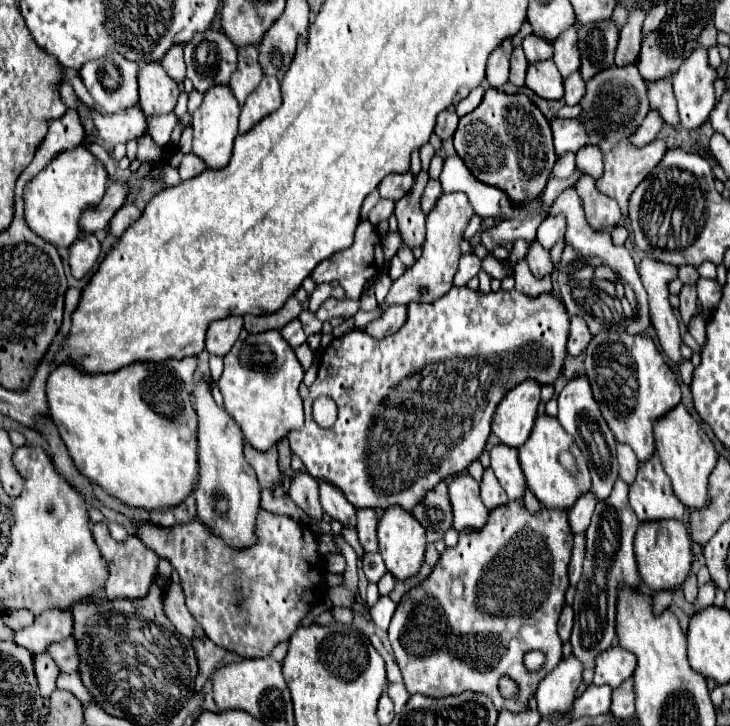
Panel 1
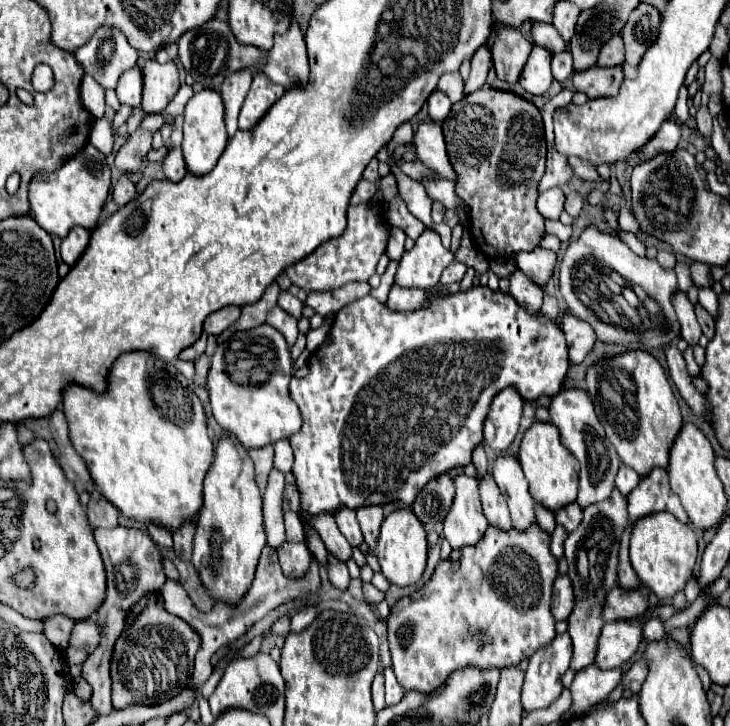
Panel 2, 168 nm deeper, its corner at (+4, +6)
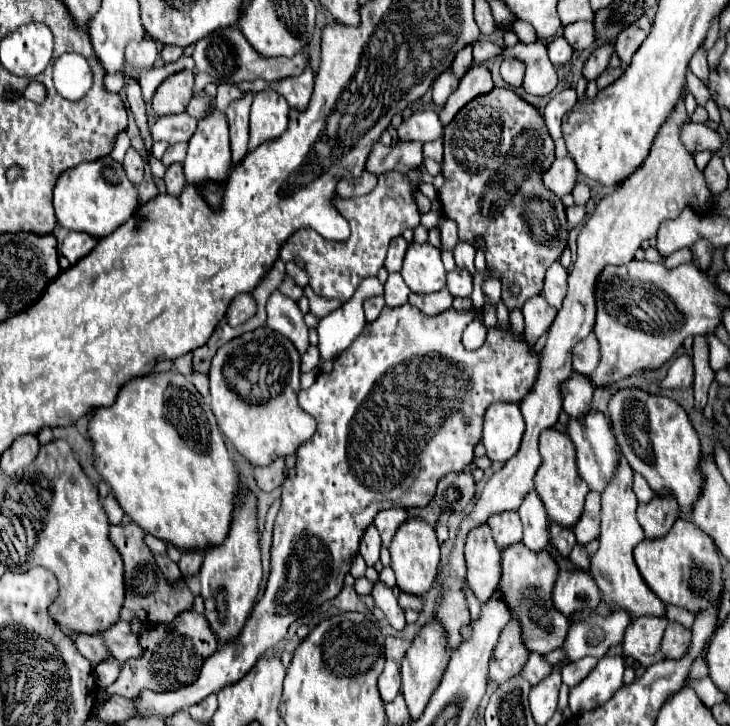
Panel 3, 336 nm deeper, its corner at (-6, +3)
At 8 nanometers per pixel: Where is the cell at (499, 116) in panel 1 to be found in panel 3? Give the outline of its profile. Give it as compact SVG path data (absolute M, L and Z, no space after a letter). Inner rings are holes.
M494 88L474 98L444 128L442 170L446 184L440 190L442 212L458 224L460 240L472 244L476 236L486 240L488 270L502 280L502 298L508 310L522 308L530 296L540 294L546 268L560 258L568 242L564 208L542 184L542 176L552 162L554 142L542 114L506 88ZM530 198L538 198L536 202L550 200L554 216L544 216L540 228L526 224ZM512 284L518 284L518 296L512 294Z

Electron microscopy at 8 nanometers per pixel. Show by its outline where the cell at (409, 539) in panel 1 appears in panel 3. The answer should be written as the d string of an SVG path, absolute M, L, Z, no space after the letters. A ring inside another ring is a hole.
M408 518L406 522L402 522L390 544L390 556L392 556L390 568L394 570L396 584L402 592L422 596L434 586L436 574L438 574L438 564L440 564L440 546L438 546L434 528L426 520Z

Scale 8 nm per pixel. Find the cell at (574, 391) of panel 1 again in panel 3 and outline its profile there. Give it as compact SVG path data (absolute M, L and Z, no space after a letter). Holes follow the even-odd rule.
M590 410L580 418L570 418L566 434L572 440L574 450L576 450L578 474L582 476L582 480L586 480L590 490L596 490L602 494L618 470L618 458L620 458L616 438L614 438L604 414Z

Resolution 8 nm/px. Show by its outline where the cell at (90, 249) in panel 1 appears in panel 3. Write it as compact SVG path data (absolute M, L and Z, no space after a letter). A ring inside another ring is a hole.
M70 232L62 244L62 256L68 258L70 264L76 264L82 256L86 256L94 248L96 242L98 242L98 238L94 238L90 234Z

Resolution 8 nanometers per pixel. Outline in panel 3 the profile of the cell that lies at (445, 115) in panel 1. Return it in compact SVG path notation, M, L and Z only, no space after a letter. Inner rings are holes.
M452 70L444 72L442 76L438 76L438 80L432 84L432 98L434 98L434 104L444 108L446 100L450 98L450 94L458 88L458 80L454 78Z

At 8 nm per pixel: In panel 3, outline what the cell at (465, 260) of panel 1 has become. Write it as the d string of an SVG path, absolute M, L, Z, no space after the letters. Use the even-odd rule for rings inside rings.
M456 266L452 272L448 272L446 288L452 296L470 296L472 294L472 276L466 268Z

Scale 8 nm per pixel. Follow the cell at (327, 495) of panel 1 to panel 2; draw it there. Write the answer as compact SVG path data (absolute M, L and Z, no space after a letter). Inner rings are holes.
M346 507L338 509L336 511L336 525L338 525L338 529L342 531L342 535L348 539L348 543L352 547L358 547L364 541L358 519L356 519L356 511L346 509Z

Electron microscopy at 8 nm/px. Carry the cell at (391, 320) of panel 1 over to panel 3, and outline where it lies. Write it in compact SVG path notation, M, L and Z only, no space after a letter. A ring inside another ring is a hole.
M442 288L440 292L434 292L434 294L428 294L428 296L422 296L422 294L410 294L408 298L410 304L414 304L416 308L420 308L424 314L428 316L434 316L438 312L444 312L448 308L452 308L452 302L454 298L450 296L450 292L446 288Z

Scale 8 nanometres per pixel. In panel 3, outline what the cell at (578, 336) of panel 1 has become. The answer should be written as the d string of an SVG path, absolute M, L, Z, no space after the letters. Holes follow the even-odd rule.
M594 334L586 336L586 340L580 340L574 346L574 370L580 372L582 376L590 376L594 368L598 366L600 360L600 348L598 348L598 338Z

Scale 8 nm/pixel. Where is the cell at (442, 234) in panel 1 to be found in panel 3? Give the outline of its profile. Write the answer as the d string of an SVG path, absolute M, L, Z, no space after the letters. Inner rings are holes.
M428 242L410 244L400 274L412 292L430 294L446 286L446 270L440 254L440 248Z

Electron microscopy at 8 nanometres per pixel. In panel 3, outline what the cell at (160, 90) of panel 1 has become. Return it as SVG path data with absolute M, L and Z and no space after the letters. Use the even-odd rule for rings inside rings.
M180 70L168 76L154 92L152 98L154 112L158 116L166 116L166 114L178 114L186 110L192 98L192 86L194 86L192 70Z

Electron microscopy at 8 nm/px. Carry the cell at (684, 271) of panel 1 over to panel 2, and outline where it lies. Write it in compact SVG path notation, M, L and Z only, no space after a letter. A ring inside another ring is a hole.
M694 263L690 267L690 273L692 273L692 279L694 279L696 287L712 287L714 285L714 279L712 279L712 273L710 273L708 265Z

